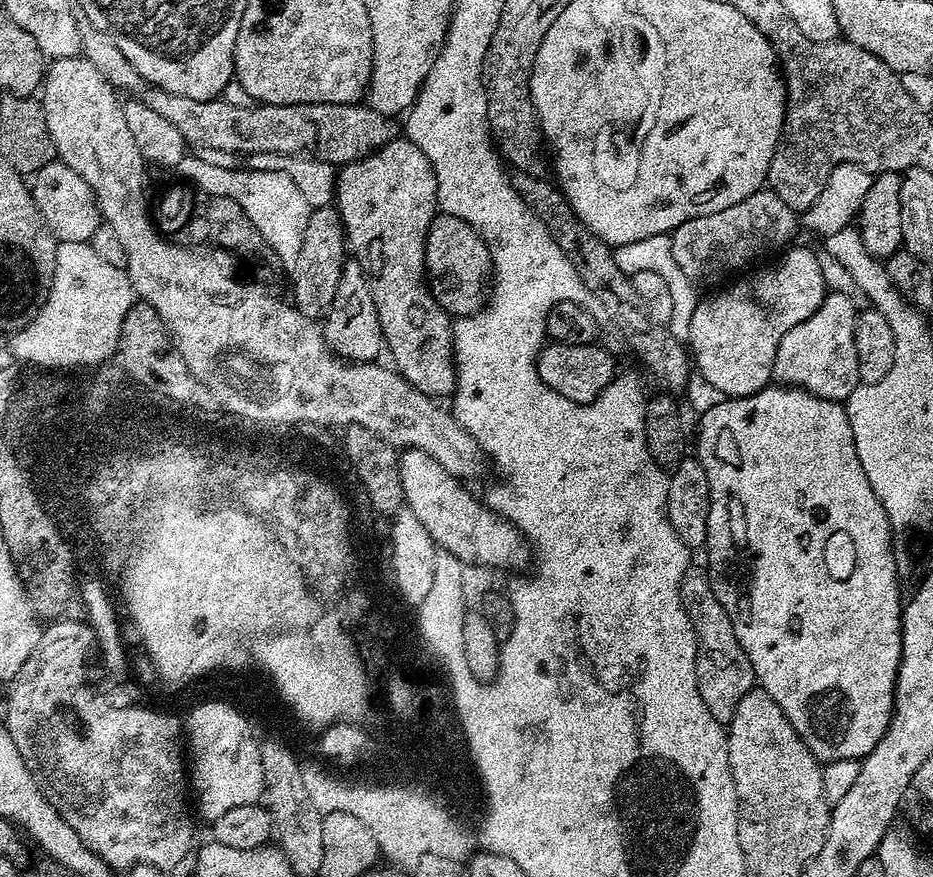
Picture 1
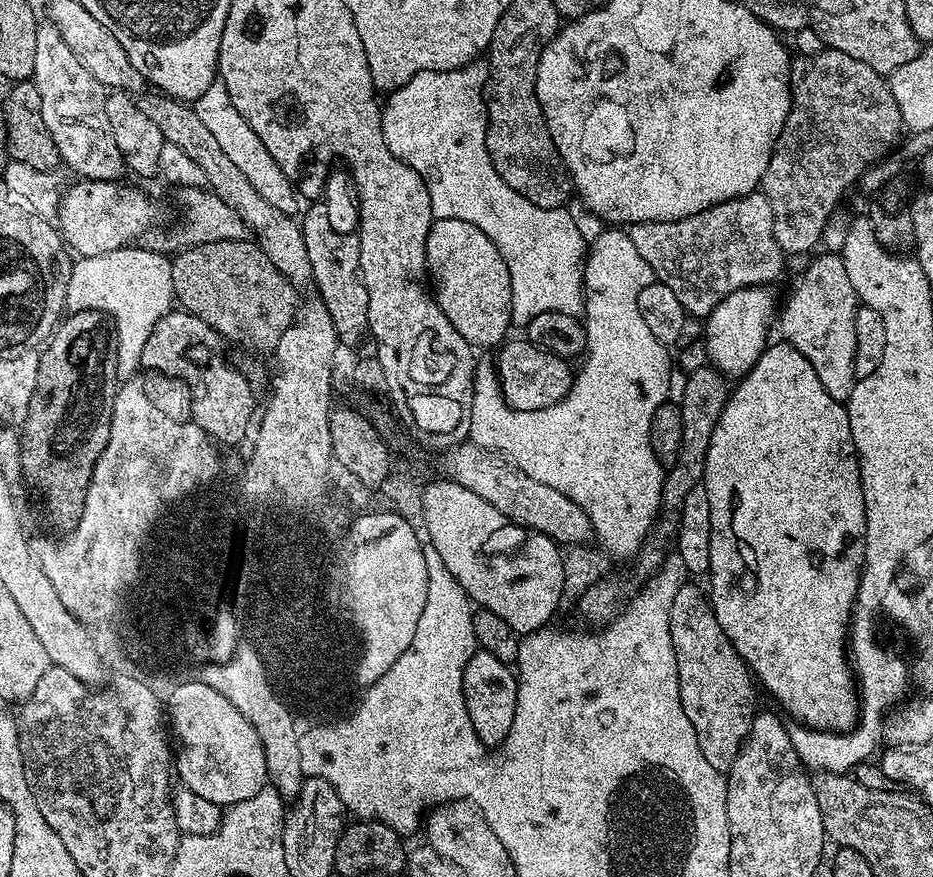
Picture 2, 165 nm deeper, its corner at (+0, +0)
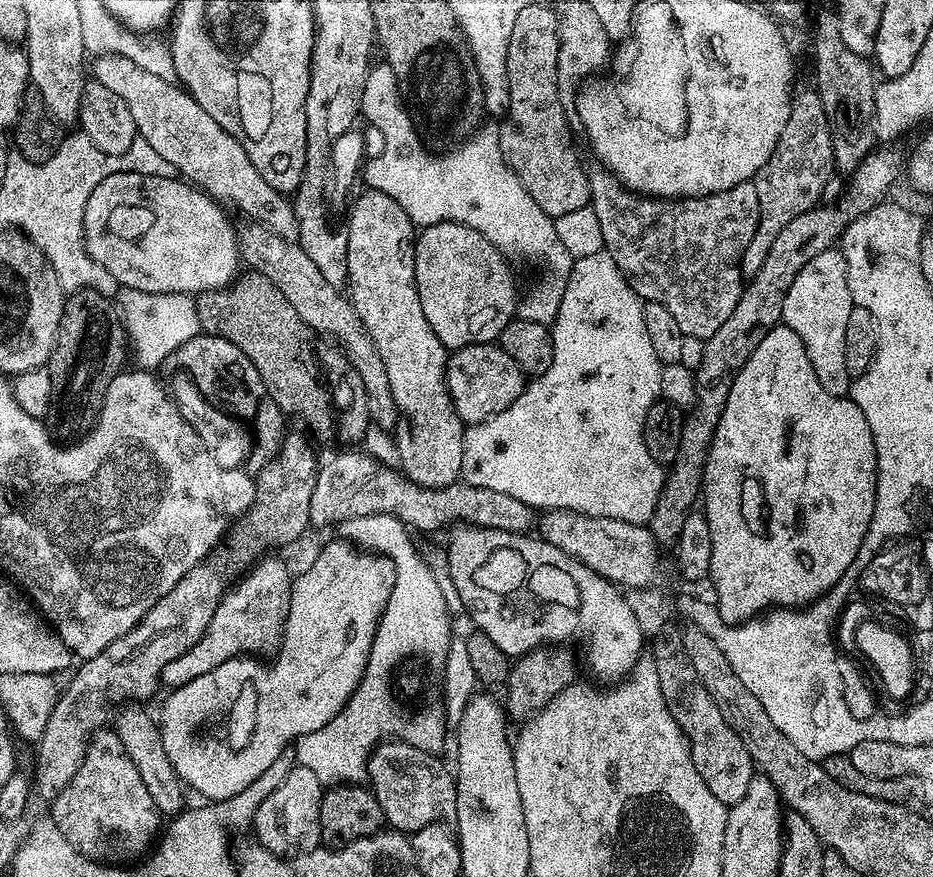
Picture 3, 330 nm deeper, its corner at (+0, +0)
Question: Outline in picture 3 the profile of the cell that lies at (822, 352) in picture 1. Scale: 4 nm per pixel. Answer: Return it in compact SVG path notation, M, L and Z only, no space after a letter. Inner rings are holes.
M836 248L822 250L798 270L798 278L786 290L786 302L782 302L781 321L806 346L806 358L814 366L818 382L826 394L848 396L852 391L853 376L846 370L846 321L853 308L852 295L848 285L848 267L843 251Z

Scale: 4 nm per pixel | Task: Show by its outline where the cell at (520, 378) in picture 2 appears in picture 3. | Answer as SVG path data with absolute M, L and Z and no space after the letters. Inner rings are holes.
M499 343L455 349L448 358L448 393L458 418L466 426L481 424L506 410L524 392L526 377Z

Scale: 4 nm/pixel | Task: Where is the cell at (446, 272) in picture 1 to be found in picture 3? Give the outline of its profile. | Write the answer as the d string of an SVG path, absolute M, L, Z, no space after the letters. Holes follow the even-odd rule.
M444 220L429 228L419 229L414 254L418 302L422 302L422 314L426 314L430 330L438 334L438 342L442 342L444 348L455 350L475 344L491 344L499 337L500 331L516 316L518 291L516 292L516 280L512 277L511 267L513 265L504 253L470 226Z

